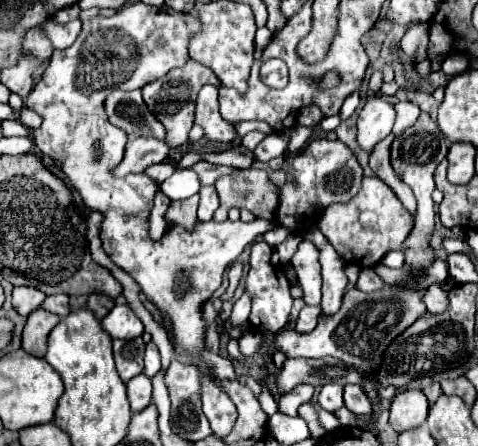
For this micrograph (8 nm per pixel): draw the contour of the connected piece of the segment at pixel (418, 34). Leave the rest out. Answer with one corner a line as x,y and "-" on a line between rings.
414,23
402,37
402,51
412,63
420,63
426,59
426,45
428,45
428,27
426,23

